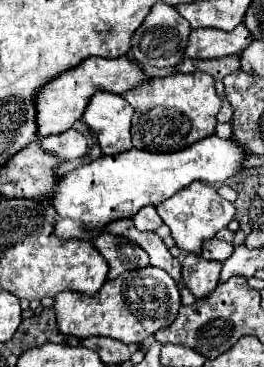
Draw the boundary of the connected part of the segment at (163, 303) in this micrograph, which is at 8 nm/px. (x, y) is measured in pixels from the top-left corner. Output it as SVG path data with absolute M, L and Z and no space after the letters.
M148 265L144 271L126 271L120 277L106 281L94 297L64 291L58 293L54 301L58 329L64 335L76 335L80 339L106 335L122 343L138 343L174 321L180 309L180 289L166 271Z

